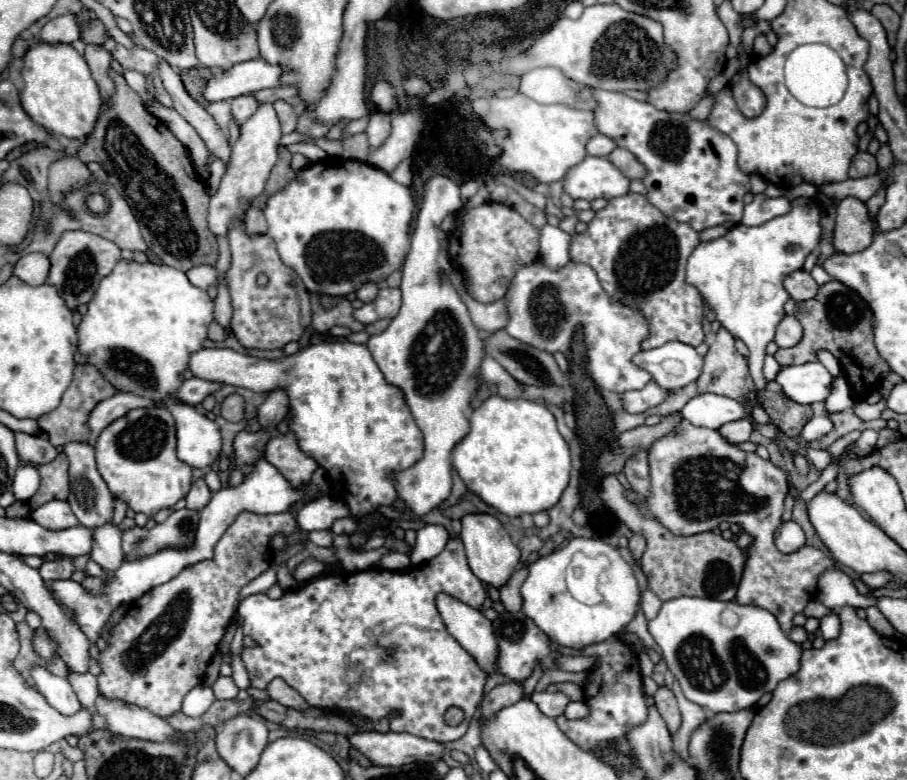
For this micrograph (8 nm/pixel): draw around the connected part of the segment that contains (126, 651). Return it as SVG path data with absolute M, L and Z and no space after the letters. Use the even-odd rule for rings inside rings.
M244 511L240 513L240 517L236 517L236 521L226 529L222 539L216 543L212 559L200 561L194 567L184 569L168 583L162 583L150 589L148 593L144 593L140 599L136 599L130 605L124 619L118 625L114 625L114 629L110 631L106 649L98 653L98 663L102 669L98 675L100 695L108 699L122 699L126 703L134 703L158 717L168 717L178 713L186 693L202 681L210 659L218 651L218 643L236 613L240 589L246 585L246 581L250 583L270 567L272 537L276 533L288 537L294 529L296 529L296 519L288 511L282 513L282 519L266 519L264 515ZM138 655L158 655L158 657L146 661L142 657L138 659Z

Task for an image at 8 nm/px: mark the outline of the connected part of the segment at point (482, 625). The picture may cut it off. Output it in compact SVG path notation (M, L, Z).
M448 593L436 595L436 609L448 633L480 663L486 673L496 671L496 637L492 623L474 607Z

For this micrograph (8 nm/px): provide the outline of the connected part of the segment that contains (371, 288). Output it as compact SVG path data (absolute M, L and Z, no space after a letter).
M366 283L356 295L358 295L358 299L360 299L362 303L370 303L370 301L376 299L376 295L378 295L378 287L376 287L376 283Z

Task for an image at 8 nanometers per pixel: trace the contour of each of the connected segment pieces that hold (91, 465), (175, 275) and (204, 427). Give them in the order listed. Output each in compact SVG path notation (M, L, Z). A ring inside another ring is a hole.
M66 443L64 445L64 453L70 461L70 497L68 497L68 503L74 511L74 515L78 517L78 521L84 525L84 527L100 527L104 525L104 521L110 521L112 519L112 495L108 493L108 485L104 483L104 479L100 477L98 469L96 469L96 459L94 459L94 447L90 443Z
M120 259L112 273L100 281L88 303L86 315L82 315L78 325L78 351L116 391L134 393L144 399L152 399L158 407L164 407L164 397L176 397L178 387L184 383L184 371L188 369L190 355L202 349L208 325L214 319L212 311L214 301L204 289L194 287L184 271L150 261L136 263Z
M172 399L166 407L176 423L178 459L198 469L212 465L218 459L222 447L218 425L206 415L198 413L192 405Z

